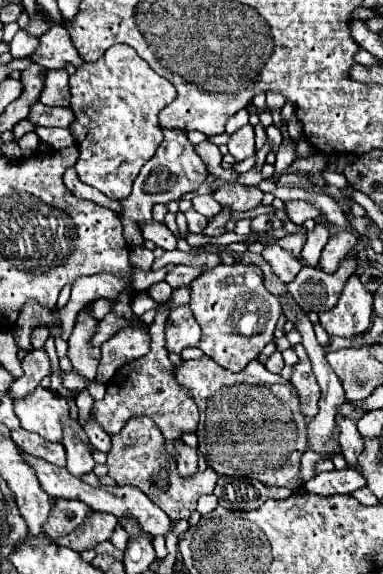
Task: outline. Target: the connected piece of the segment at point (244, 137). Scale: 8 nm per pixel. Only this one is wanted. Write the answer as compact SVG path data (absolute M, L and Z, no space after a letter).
M250 123L240 127L236 133L230 135L228 151L230 151L230 155L236 161L244 161L244 159L248 159L248 157L252 157L256 153L256 147L254 147L254 127Z

